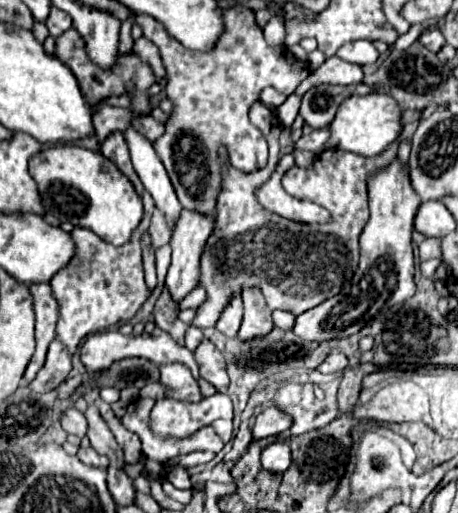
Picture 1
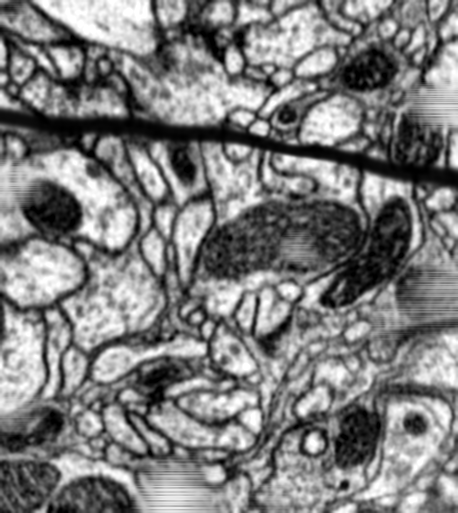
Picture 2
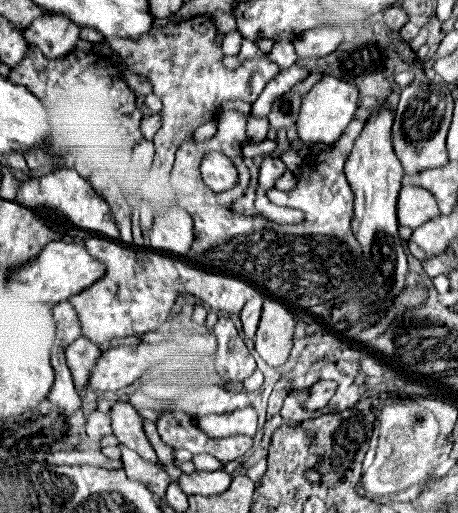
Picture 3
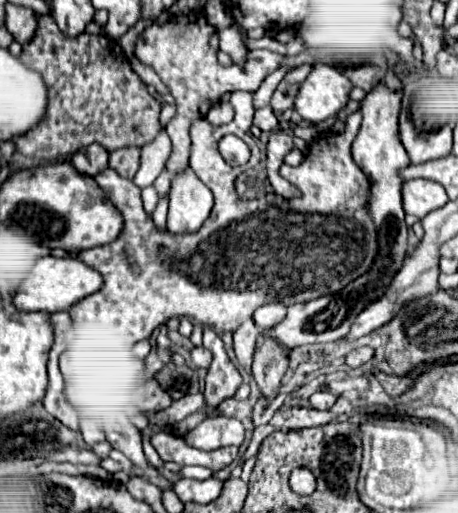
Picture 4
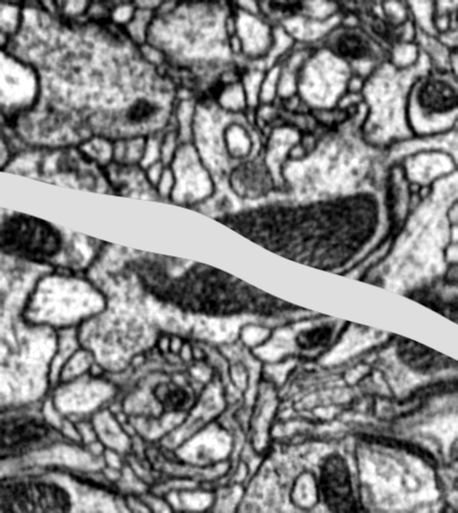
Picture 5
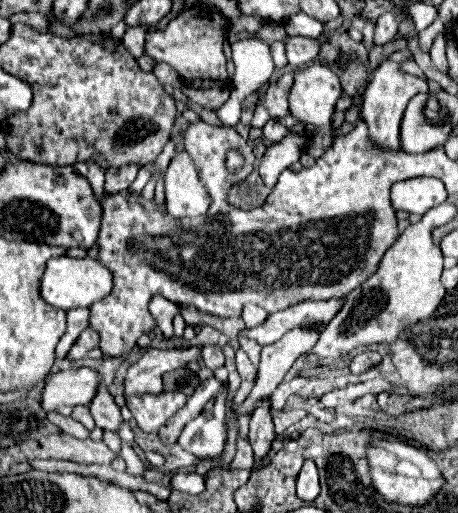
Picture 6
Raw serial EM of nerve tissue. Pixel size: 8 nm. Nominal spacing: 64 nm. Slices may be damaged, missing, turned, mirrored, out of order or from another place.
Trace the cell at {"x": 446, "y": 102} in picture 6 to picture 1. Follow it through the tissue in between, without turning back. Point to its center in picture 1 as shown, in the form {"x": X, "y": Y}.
{"x": 443, "y": 144}

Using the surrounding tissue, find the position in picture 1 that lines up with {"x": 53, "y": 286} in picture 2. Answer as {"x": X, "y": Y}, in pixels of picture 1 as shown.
{"x": 52, "y": 264}

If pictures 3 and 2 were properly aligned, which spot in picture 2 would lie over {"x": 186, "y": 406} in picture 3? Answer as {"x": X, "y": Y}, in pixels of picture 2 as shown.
{"x": 177, "y": 401}

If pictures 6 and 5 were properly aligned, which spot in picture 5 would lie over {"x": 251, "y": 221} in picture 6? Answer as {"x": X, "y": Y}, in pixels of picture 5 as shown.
{"x": 255, "y": 207}

